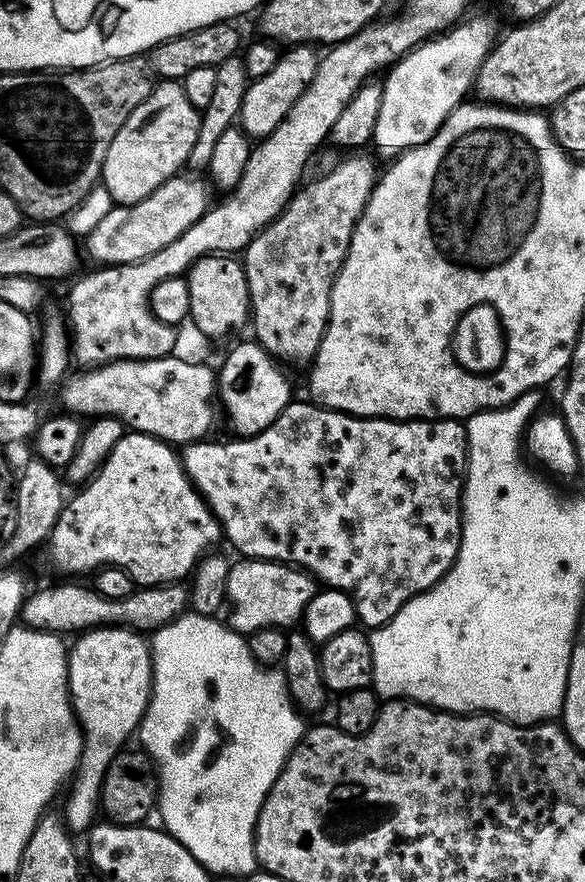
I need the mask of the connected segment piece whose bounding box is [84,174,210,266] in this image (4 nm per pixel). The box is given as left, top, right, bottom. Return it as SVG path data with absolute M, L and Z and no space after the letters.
M194 174L184 175L172 176L136 204L114 206L84 240L89 254L98 260L96 262L111 266L140 261L169 245L204 215L210 206L207 181Z

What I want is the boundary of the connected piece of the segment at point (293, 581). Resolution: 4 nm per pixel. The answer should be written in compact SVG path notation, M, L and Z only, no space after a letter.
M245 558L237 564L235 561L228 570L228 627L241 634L251 634L263 628L288 630L299 625L307 604L318 591L318 586L312 581L313 577L307 571L278 564L275 560Z

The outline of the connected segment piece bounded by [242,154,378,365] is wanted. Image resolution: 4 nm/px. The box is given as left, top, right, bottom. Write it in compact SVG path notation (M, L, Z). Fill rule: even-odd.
M364 154L345 155L348 157L338 161L325 176L310 181L308 185L305 183L297 187L292 193L292 201L263 230L256 233L256 237L249 242L242 253L242 263L248 283L250 328L256 331L255 343L264 346L269 343L268 336L273 336L276 340L288 336L284 340L284 348L280 344L267 345L268 355L285 365L286 363L307 365L320 349L324 331L328 329L332 284L344 265L352 241L352 231L356 229L356 224L360 220L360 215L364 213L378 179L378 168L376 172L371 158L360 155ZM292 336L300 336L300 341L296 344Z

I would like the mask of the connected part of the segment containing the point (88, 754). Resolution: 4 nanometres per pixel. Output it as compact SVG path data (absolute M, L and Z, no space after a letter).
M90 628L75 637L76 645L67 649L68 695L72 711L80 726L84 749L80 752L80 762L75 769L76 781L68 792L62 819L73 833L87 833L98 816L101 807L100 787L112 759L128 743L128 735L139 729L144 713L148 711L148 698L152 695L152 653L150 644L141 633L131 628Z

